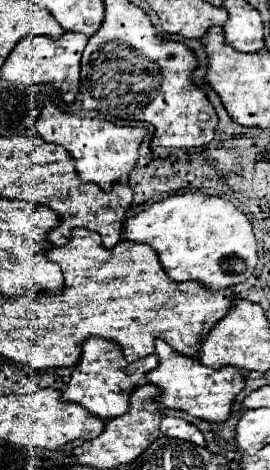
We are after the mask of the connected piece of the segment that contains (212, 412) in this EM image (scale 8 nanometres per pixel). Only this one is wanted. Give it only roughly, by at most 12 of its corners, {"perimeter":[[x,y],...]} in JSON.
{"perimeter":[[155,342],[147,380],[161,404],[225,422],[245,388],[239,368],[203,366]]}

